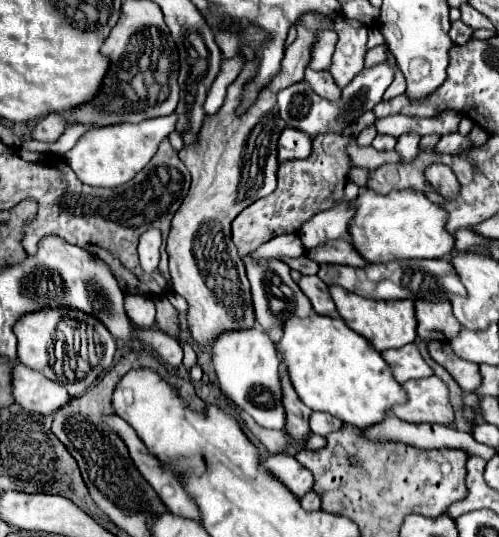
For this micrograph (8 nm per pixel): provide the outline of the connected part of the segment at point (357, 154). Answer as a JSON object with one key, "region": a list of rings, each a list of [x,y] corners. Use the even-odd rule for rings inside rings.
{"region":[[[353,138],[349,140],[345,150],[347,150],[347,156],[349,156],[353,166],[361,166],[367,170],[375,170],[381,164],[397,163],[397,154],[394,150],[377,152],[375,148],[361,148],[355,144]]]}

